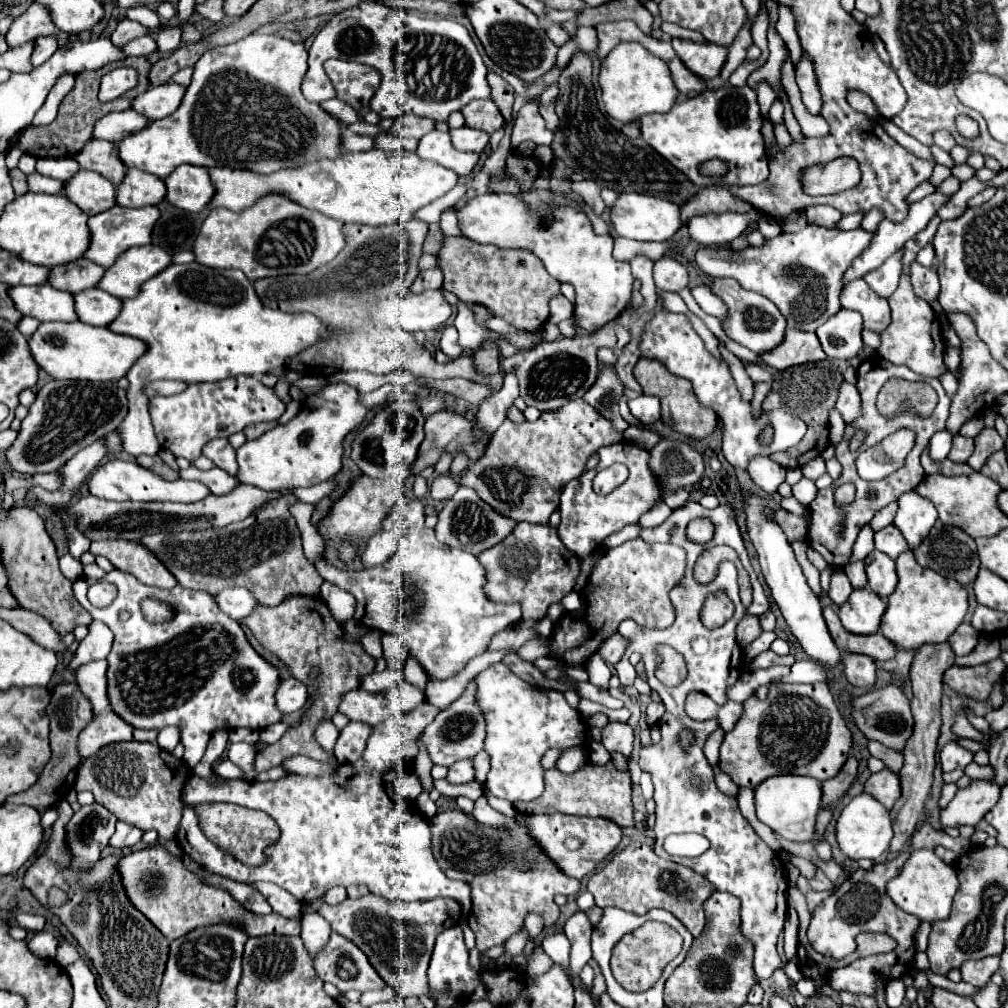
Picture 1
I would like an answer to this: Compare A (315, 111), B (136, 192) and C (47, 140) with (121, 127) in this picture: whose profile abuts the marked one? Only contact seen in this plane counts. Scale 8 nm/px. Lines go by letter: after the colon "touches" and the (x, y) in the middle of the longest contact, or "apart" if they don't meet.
A: touches (132, 133)
B: apart
C: touches (104, 115)

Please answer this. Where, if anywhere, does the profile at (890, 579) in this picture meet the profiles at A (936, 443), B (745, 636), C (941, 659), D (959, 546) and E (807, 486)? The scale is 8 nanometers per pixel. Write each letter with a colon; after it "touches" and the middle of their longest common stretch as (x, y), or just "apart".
A: apart
B: apart
C: apart
D: apart
E: apart

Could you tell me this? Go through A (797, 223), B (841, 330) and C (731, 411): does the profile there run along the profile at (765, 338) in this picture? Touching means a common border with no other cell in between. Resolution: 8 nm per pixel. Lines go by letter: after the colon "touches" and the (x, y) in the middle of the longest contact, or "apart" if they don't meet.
A: touches (757, 293)
B: apart
C: apart

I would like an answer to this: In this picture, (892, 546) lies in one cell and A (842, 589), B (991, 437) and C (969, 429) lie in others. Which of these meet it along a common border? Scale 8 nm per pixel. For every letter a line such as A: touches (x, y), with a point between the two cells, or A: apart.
A: apart
B: apart
C: apart

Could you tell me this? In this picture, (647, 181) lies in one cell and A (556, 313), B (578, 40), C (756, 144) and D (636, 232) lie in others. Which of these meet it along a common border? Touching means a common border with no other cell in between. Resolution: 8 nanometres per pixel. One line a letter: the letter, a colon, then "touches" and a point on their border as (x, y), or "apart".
A: apart
B: touches (574, 53)
C: touches (669, 162)
D: touches (651, 195)

